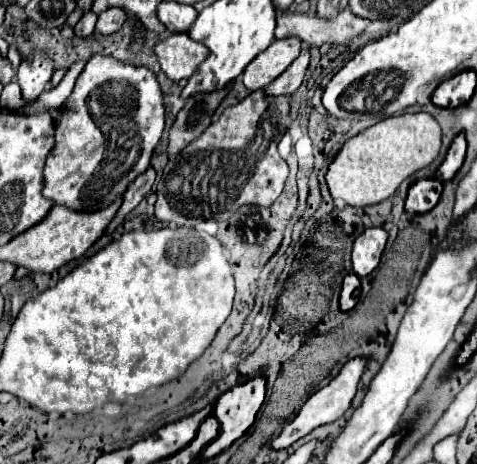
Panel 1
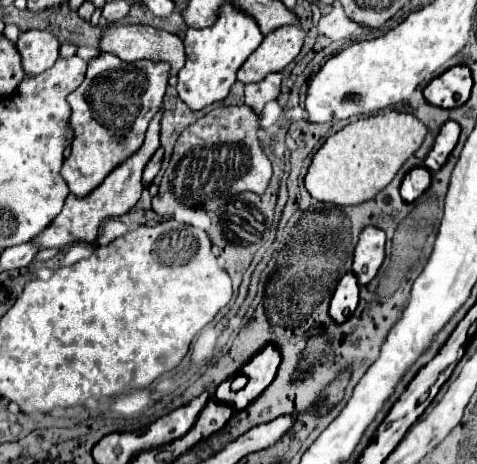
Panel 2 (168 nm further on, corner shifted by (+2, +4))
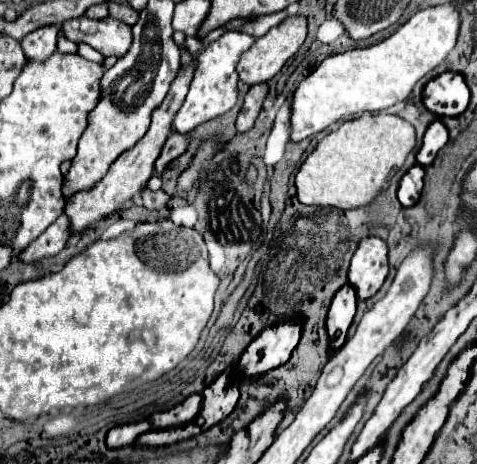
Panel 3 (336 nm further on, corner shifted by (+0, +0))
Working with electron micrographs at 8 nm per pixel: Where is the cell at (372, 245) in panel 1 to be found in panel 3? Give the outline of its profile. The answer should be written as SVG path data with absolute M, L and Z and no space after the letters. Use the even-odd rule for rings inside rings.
M379 237L361 239L349 267L349 283L357 291L357 297L369 299L375 295L383 285L387 273L389 267L385 241Z

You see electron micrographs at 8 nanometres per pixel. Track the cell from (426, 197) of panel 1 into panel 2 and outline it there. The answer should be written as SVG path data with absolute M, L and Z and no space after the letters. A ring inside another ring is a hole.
M413 167L403 183L401 183L401 197L405 203L413 203L423 195L423 191L431 185L431 173L427 167Z

